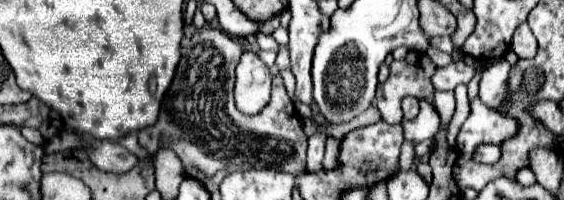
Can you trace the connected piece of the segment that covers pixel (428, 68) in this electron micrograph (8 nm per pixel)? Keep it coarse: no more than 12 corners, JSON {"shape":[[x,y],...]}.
{"shape":[[394,60],[378,84],[374,104],[382,120],[400,122],[408,94],[432,104],[436,66],[426,60]]}

